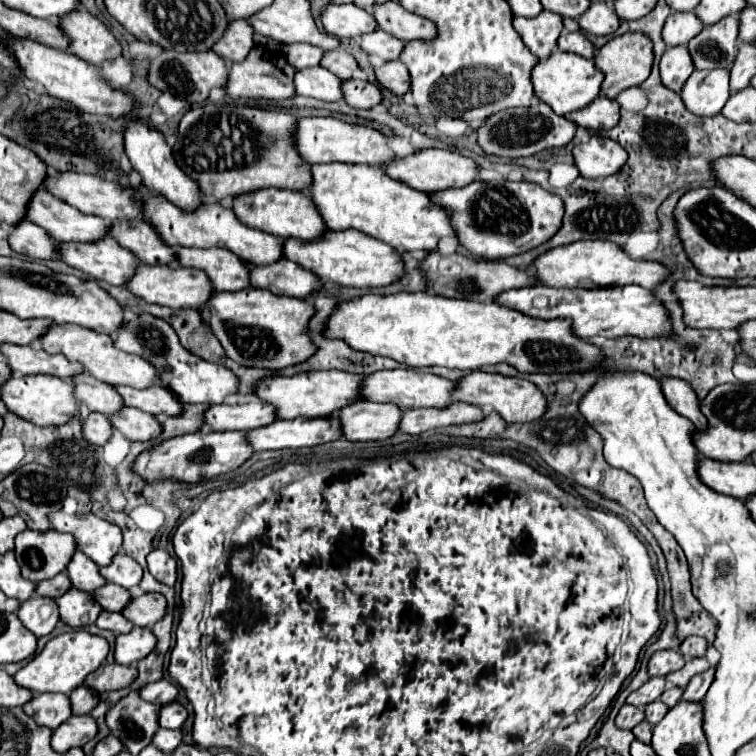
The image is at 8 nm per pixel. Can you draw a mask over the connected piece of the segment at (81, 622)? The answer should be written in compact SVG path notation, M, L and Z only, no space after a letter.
M69 588L63 596L59 596L57 600L59 606L59 616L65 624L69 624L71 628L81 628L87 624L93 624L99 616L99 612L103 610L93 594L77 590L77 588Z

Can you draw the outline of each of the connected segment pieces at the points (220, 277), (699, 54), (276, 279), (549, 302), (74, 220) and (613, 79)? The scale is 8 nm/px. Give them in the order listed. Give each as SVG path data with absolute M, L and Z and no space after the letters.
M175 248L177 264L203 270L215 290L243 290L249 286L249 268L225 248Z
M729 14L715 22L713 26L705 26L695 38L691 38L687 50L697 70L731 68L731 62L735 60L737 26L737 14Z
M281 258L267 266L251 266L251 286L281 296L307 298L311 292L321 288L321 280L299 264Z
M537 284L537 286L523 286L523 288L511 288L507 292L501 292L493 298L493 302L507 308L515 308L527 316L541 318L541 320L567 318L571 320L571 328L575 336L581 338L585 336L617 338L625 334L633 334L639 338L655 338L655 336L671 334L667 310L657 298L653 298L651 290L645 290L641 286L607 286L607 288L587 290L587 288L547 288L543 284Z
M41 188L35 190L31 202L27 204L25 218L45 228L53 240L61 242L93 242L107 236L109 230L107 220L87 216Z
M629 32L629 34L617 36L617 38L609 40L603 48L595 50L593 62L603 72L601 94L613 100L621 90L627 90L631 86L639 86L641 82L647 80L647 76L651 72L651 64L653 64L651 40L645 34L639 34L639 32Z

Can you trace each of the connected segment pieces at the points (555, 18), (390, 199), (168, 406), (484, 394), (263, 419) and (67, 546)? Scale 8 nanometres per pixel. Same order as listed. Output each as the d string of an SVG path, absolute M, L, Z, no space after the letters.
M543 10L535 18L515 16L513 26L519 32L523 44L531 50L531 54L537 56L539 60L543 60L555 50L557 38L563 30L563 20L559 14Z
M311 164L311 186L307 188L313 206L331 230L359 230L373 236L397 252L435 250L441 236L455 236L445 210L429 200L425 192L413 190L383 174L379 166L367 164Z
M153 384L143 390L129 388L129 386L115 386L115 390L123 398L125 406L133 406L133 408L139 408L149 414L159 414L159 412L165 412L167 416L181 414L181 402L165 386Z
M475 370L475 372L463 376L461 380L457 380L453 398L457 402L467 402L467 404L475 404L475 406L481 406L487 410L495 410L507 422L531 422L531 420L539 418L539 414L543 414L543 410L545 410L545 398L533 382L529 382L525 378L517 378L517 376L489 374L489 372L481 372L481 370Z
M249 402L249 404L215 404L203 412L203 422L211 430L251 430L257 426L271 424L275 416L271 414L271 406L265 402Z
M23 530L15 536L15 558L21 566L21 576L37 584L59 574L75 552L75 538L57 530L35 532Z

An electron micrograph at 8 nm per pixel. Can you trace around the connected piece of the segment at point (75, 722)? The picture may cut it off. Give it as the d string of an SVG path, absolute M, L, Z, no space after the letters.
M71 716L67 722L57 726L51 736L51 748L59 754L71 746L83 746L97 734L97 724L91 716Z

